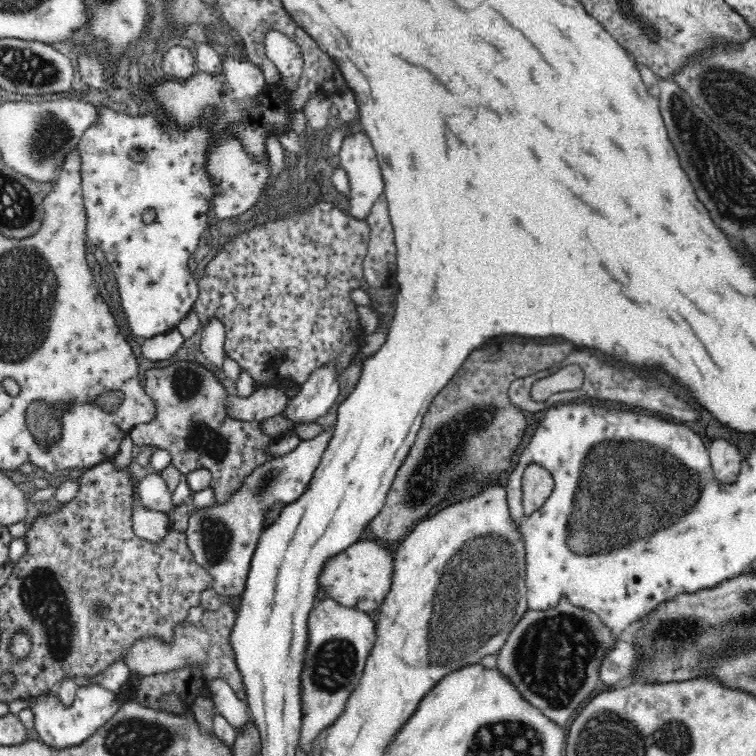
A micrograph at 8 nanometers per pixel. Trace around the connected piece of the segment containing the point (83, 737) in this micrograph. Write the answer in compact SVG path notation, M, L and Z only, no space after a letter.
M100 684L80 686L70 705L64 704L56 691L32 695L27 693L18 700L26 702L26 709L34 717L34 730L39 740L57 749L78 746L87 741L106 721L116 714L120 702L119 694Z

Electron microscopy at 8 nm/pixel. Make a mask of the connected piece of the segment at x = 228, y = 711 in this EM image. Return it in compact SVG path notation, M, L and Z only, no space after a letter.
M220 679L208 682L208 690L214 701L214 710L224 716L231 725L240 726L250 720L248 703L235 696L228 684Z

